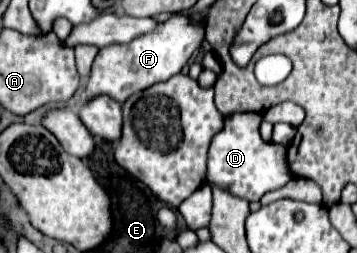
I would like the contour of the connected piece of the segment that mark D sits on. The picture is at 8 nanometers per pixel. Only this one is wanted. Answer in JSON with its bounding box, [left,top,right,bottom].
[207,112,291,202]

